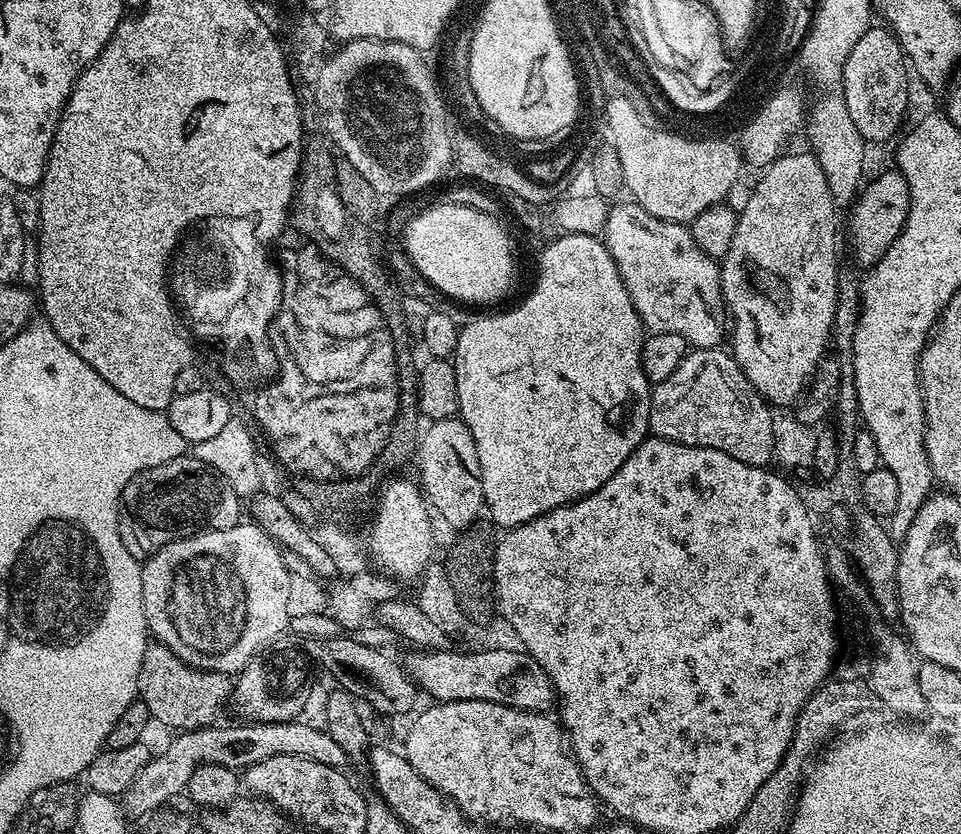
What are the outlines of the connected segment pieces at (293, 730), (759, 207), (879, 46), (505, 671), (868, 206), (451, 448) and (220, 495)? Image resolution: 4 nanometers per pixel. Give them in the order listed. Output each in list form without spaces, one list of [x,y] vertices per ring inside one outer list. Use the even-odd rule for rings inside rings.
[[[303,719],[286,722],[239,722],[219,728],[219,723],[211,723],[207,727],[195,728],[192,731],[181,731],[180,744],[176,748],[165,747],[157,751],[152,759],[138,770],[138,778],[130,782],[130,786],[122,797],[122,807],[129,817],[144,816],[147,812],[156,814],[161,811],[176,795],[183,793],[190,782],[190,774],[198,770],[200,764],[217,764],[227,768],[243,770],[252,764],[262,762],[275,756],[297,756],[310,758],[314,762],[322,762],[331,768],[343,769],[346,757],[341,746],[331,738],[323,727],[315,728],[312,724],[303,724]]]
[[[811,151],[792,152],[777,156],[773,164],[768,165],[759,173],[760,181],[752,188],[752,193],[748,196],[748,201],[744,204],[744,209],[739,209],[736,218],[736,233],[734,242],[730,242],[730,250],[722,257],[720,264],[720,285],[724,295],[724,306],[727,315],[730,317],[730,351],[742,374],[754,386],[754,390],[769,405],[777,409],[784,408],[787,404],[795,405],[797,401],[805,395],[806,389],[812,382],[816,374],[816,367],[820,361],[825,359],[826,350],[829,351],[832,337],[832,327],[835,322],[835,308],[837,297],[837,273],[836,266],[836,208],[837,201],[832,199],[830,186],[826,182],[826,174],[822,174],[822,166],[816,161],[815,155]]]
[[[873,26],[858,38],[854,50],[850,50],[850,58],[846,58],[844,101],[864,141],[880,144],[901,131],[900,123],[908,112],[908,76],[910,68],[904,51],[887,27]]]
[[[488,648],[485,652],[413,652],[413,656],[406,660],[406,671],[418,685],[419,691],[429,692],[433,701],[481,700],[541,714],[547,713],[548,707],[557,703],[556,687],[552,685],[552,679],[546,670],[542,670],[542,666],[538,666],[536,659],[523,650],[515,652],[512,648]]]
[[[899,170],[891,171],[878,173],[872,181],[869,179],[850,204],[852,213],[848,216],[848,244],[852,247],[853,258],[858,263],[864,264],[863,266],[871,266],[879,262],[882,254],[890,250],[890,246],[904,229],[908,217],[910,186]]]
[[[458,416],[431,421],[427,428],[419,439],[416,451],[421,489],[433,511],[439,513],[437,515],[441,521],[467,529],[484,510],[480,467],[473,435]]]
[[[185,454],[162,466],[154,466],[144,472],[138,472],[126,485],[120,496],[120,533],[126,550],[130,550],[132,556],[147,558],[175,540],[198,536],[202,532],[233,528],[242,520],[240,504],[242,504],[241,496],[234,490],[234,486],[230,486],[230,482],[226,482],[222,474],[218,474],[218,470],[214,470],[214,466],[202,462],[196,456]]]

